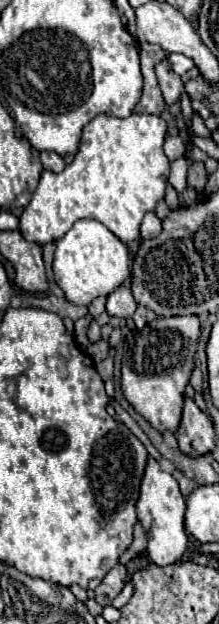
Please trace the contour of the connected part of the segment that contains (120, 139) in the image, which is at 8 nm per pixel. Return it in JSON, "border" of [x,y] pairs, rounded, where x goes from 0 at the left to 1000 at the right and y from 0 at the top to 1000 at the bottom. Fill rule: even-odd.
{"border":[[[457,181],[447,188],[429,188],[374,210],[365,239],[338,258],[301,264],[283,277],[192,274],[174,303],[155,306],[146,322],[91,345],[91,370],[110,383],[183,393],[247,389],[274,380],[292,380],[292,373],[365,351],[438,351],[493,361],[493,367],[511,367],[511,373],[530,373],[530,380],[548,380],[548,386],[566,389],[630,383],[648,348],[676,338],[703,338],[712,325],[758,313],[758,293],[776,277],[776,258],[740,239],[758,210],[767,210],[767,197],[721,184],[603,181],[594,188],[548,191]]]}

